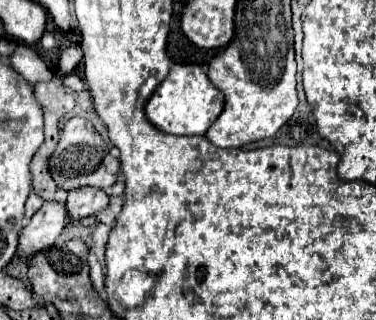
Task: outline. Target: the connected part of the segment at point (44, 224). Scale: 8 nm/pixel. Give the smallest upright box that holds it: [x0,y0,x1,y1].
[18,202,70,258]

